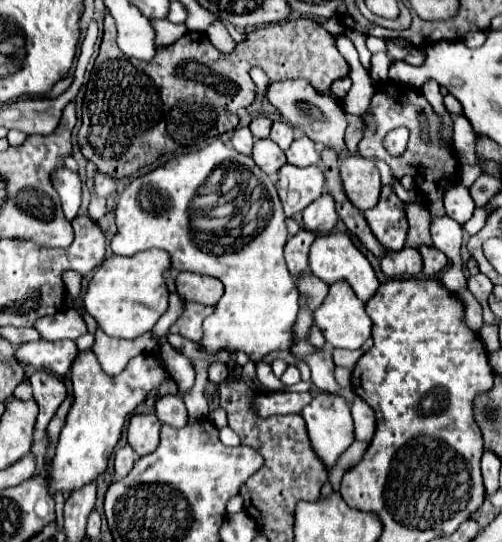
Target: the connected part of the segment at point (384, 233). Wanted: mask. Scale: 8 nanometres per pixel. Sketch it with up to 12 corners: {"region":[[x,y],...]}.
{"region":[[382,187],[364,217],[376,239],[400,251],[408,233],[404,203]]}

